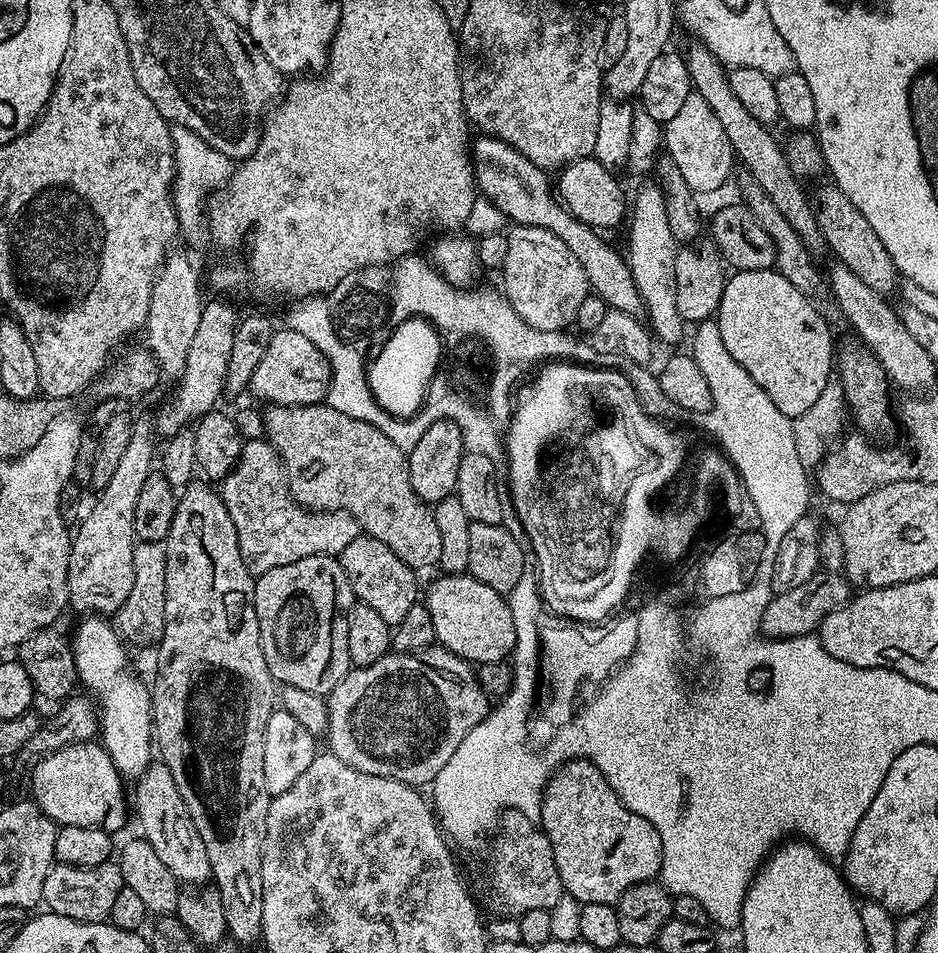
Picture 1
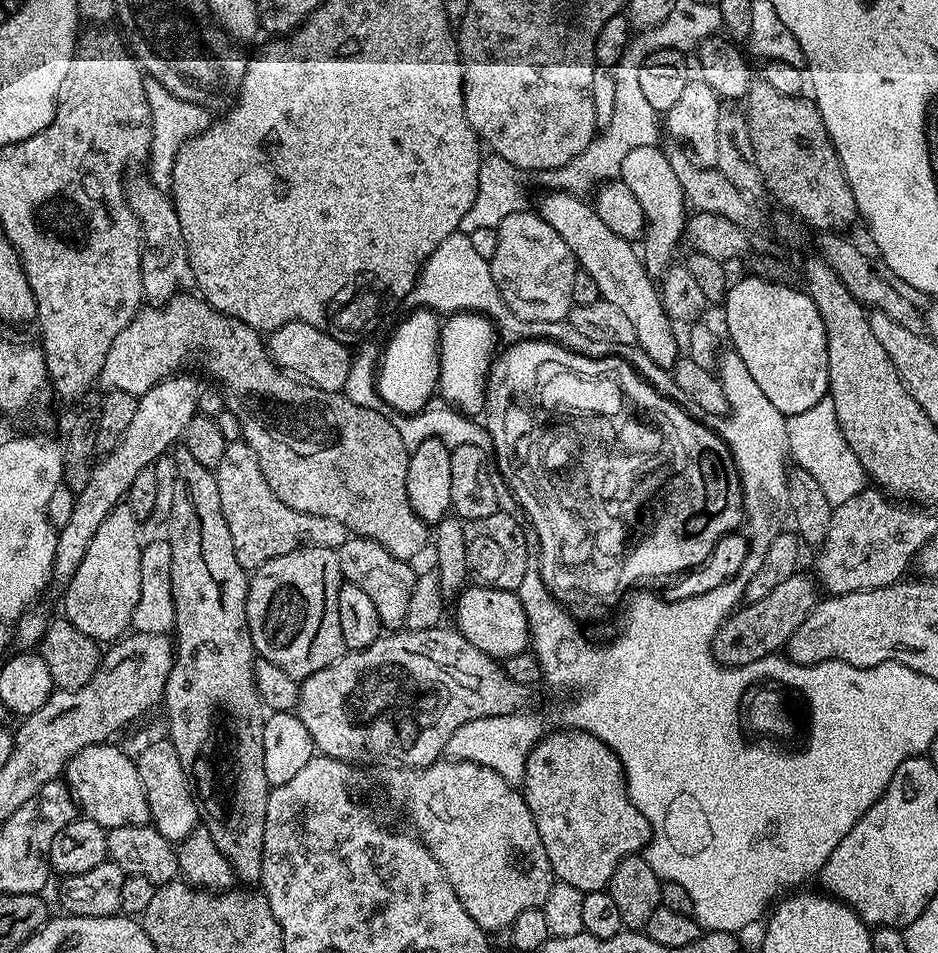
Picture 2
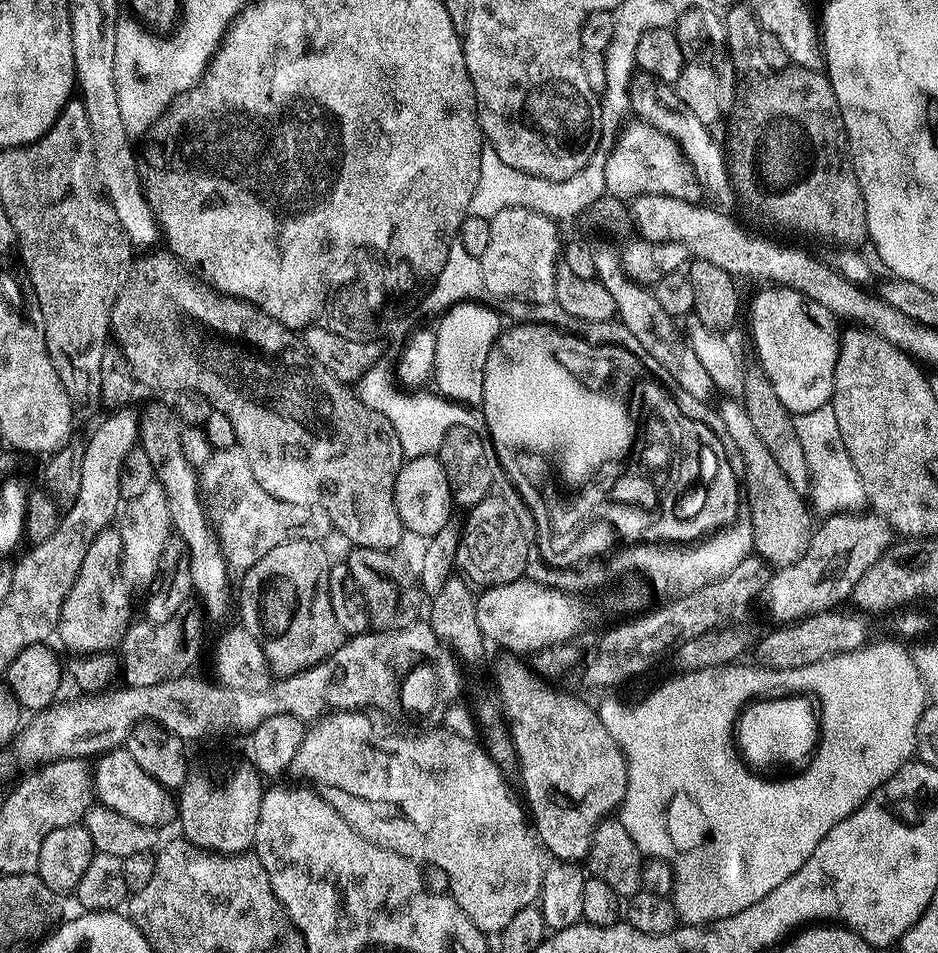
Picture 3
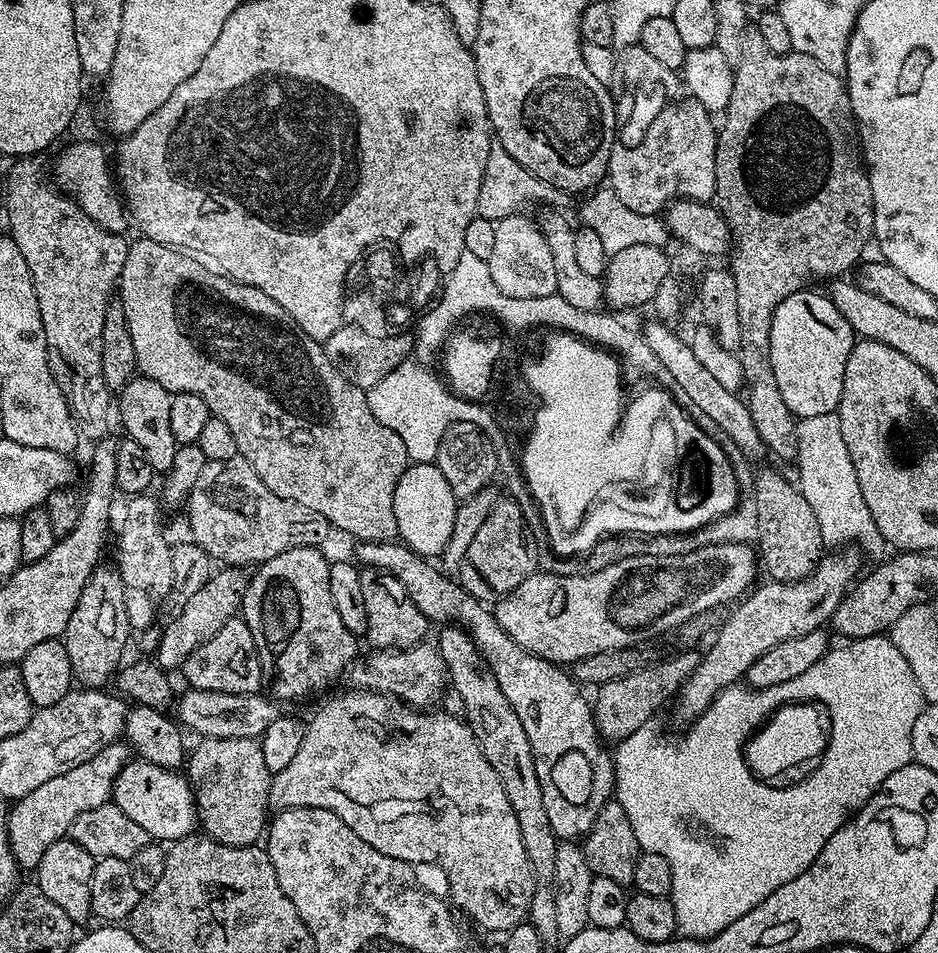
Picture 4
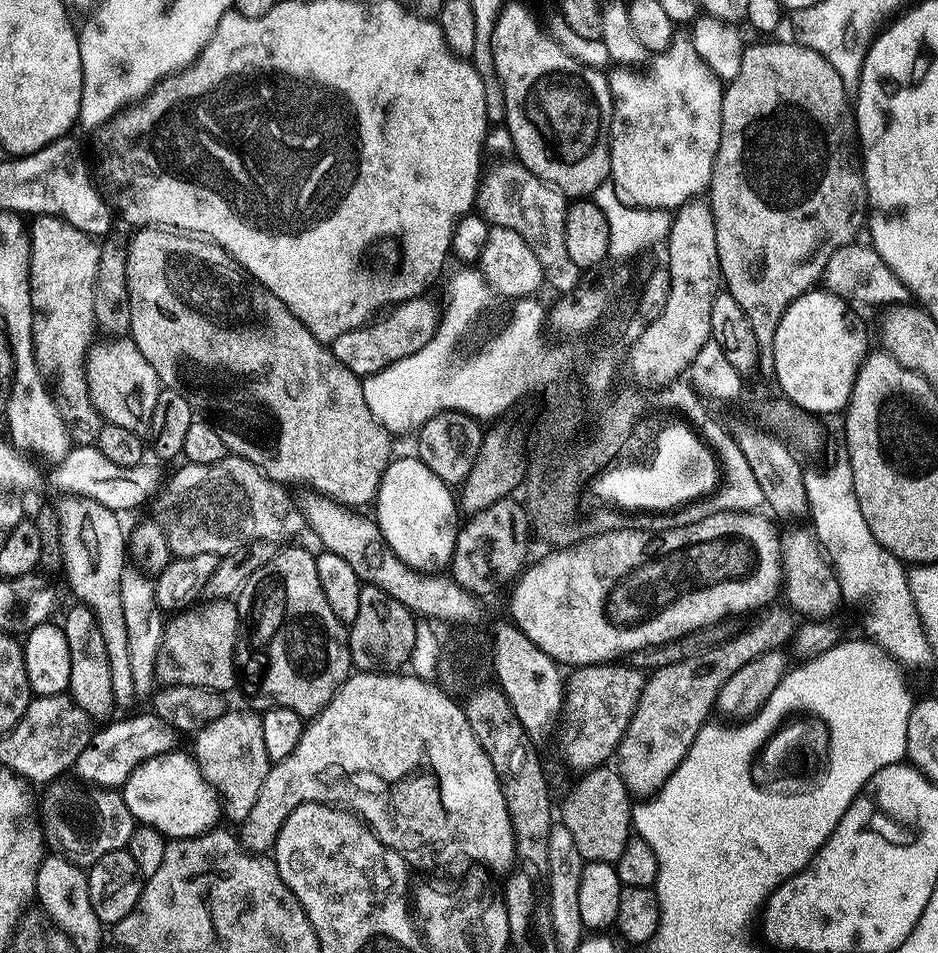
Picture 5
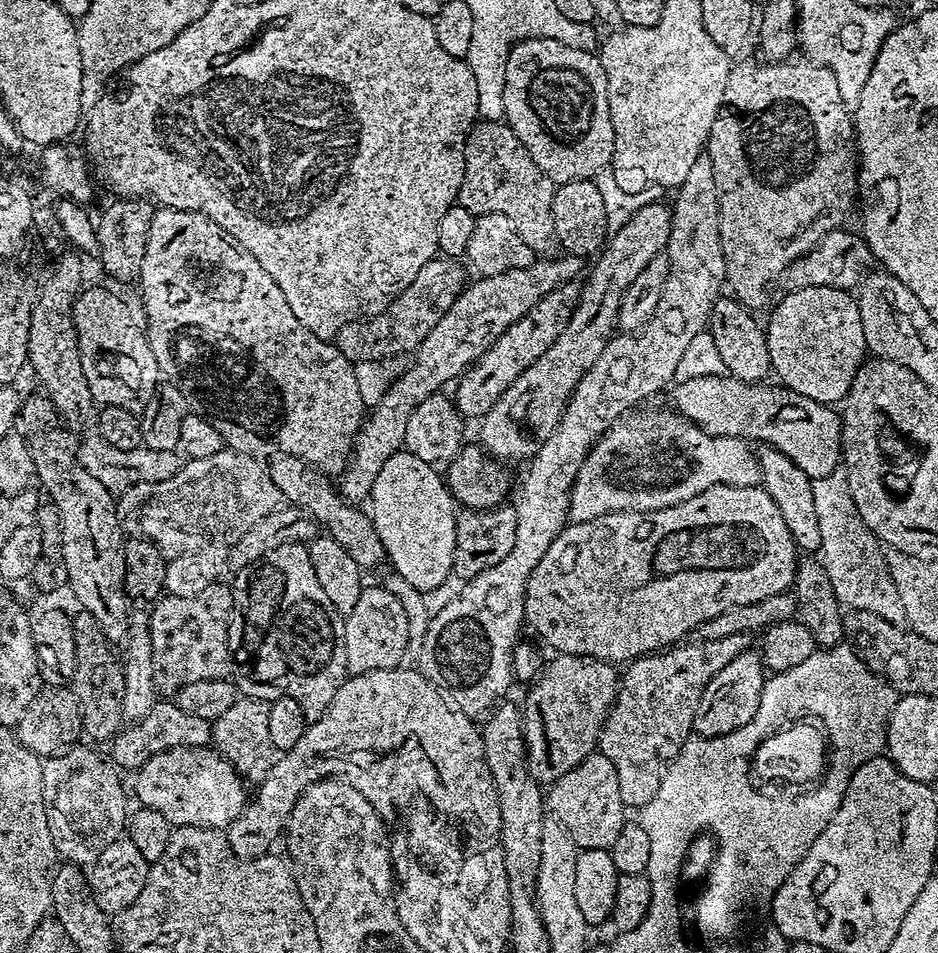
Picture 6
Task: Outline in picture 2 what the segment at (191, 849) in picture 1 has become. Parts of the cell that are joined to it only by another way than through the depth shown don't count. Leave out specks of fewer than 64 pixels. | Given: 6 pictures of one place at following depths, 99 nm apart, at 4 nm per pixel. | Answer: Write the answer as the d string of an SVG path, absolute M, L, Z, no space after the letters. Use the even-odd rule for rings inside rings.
M161 738L148 744L135 757L138 778L142 778L142 790L146 790L146 802L150 806L151 827L158 830L167 840L183 842L198 827L196 799L192 797L192 786L188 783L186 770L178 759L171 740Z

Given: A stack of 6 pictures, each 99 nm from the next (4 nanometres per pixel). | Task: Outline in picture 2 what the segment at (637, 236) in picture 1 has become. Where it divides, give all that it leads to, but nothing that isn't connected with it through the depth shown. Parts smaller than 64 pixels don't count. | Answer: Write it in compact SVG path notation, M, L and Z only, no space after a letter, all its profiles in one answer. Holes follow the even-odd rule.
M655 147L635 148L626 156L626 162L622 162L622 170L619 175L619 179L623 180L626 186L630 186L630 194L634 194L634 198L638 198L638 206L642 206L642 214L644 215L646 227L639 253L644 260L646 270L654 278L663 277L664 273L673 267L674 260L672 260L672 255L675 254L680 240L682 244L682 237L686 232L686 211L684 212L686 201L684 191L678 182L677 176L674 175L674 170L670 170L670 162L667 155L663 151L658 151L660 150Z

